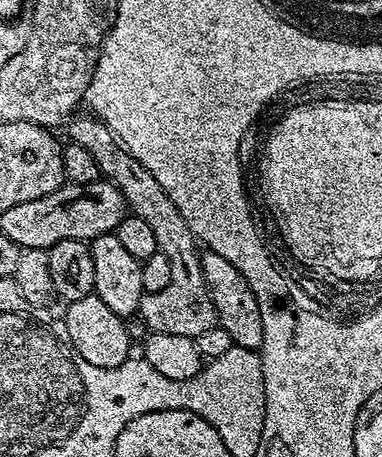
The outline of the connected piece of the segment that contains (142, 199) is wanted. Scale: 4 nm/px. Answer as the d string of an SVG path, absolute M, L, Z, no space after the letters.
M76 113L71 116L70 122L66 127L66 130L68 130L67 138L72 141L82 141L85 147L92 148L94 161L98 161L98 169L100 170L101 176L120 190L124 198L124 206L131 214L142 217L142 221L147 221L150 224L150 229L154 229L154 238L158 240L158 251L163 253L166 261L170 261L170 285L166 285L166 289L162 289L153 295L147 293L143 295L140 299L139 318L144 318L144 323L148 326L147 330L149 332L174 333L175 335L195 339L197 335L206 333L206 329L217 326L216 314L214 313L214 301L210 301L210 293L206 289L206 281L202 277L202 269L200 268L201 252L199 250L196 251L196 247L198 248L196 236L193 235L190 228L186 225L182 213L178 213L174 201L170 201L170 197L166 197L162 185L158 185L158 181L154 181L154 173L146 170L116 140L116 135L110 133L110 129L101 119L96 118L91 113L80 114Z

